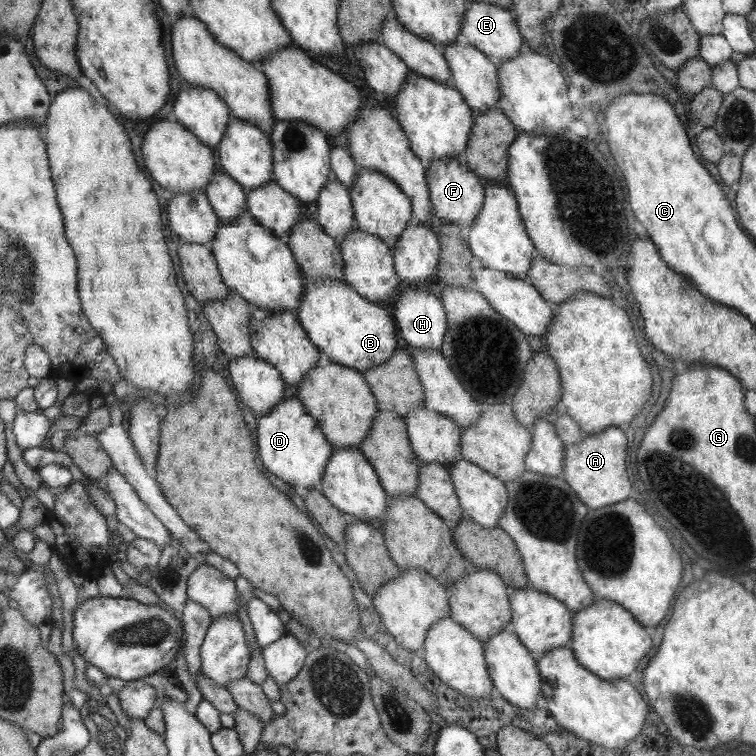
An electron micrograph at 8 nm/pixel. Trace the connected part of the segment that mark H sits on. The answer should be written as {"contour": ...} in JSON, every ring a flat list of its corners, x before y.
{"contour":[[415,286,405,288,395,300,392,318,405,345,414,346,415,349,442,348,443,337,446,336,446,312,437,296]]}

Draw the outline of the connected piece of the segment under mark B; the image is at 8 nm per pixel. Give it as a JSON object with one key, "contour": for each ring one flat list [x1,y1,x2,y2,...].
{"contour":[[302,275,303,297,299,301,297,320,306,332,309,339,323,357,323,360,339,363,339,365,351,367,363,373,371,366,381,365,391,357,391,353,397,348,397,338,395,338,395,328,387,312,371,301,359,295,344,279,315,279,309,281]]}

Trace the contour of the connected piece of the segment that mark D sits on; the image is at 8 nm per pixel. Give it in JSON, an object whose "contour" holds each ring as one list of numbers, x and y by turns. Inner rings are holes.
{"contour":[[295,396,279,402,269,413,257,420,257,442,259,442,259,460,263,466,277,476,279,480,299,486,301,490,318,488,323,478,327,461,334,452,326,435,318,426,318,421,306,413,305,407]]}

